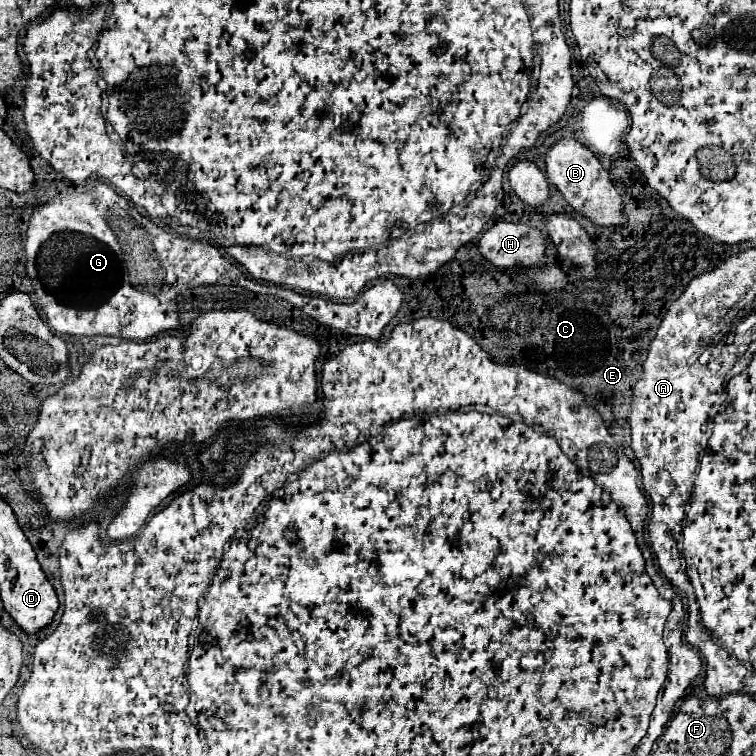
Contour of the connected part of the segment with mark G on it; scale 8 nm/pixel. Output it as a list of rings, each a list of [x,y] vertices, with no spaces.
[[[96,181],[94,189],[82,195],[68,195],[62,199],[54,199],[42,207],[34,207],[30,217],[28,237],[26,237],[26,257],[28,257],[28,277],[36,289],[36,301],[42,307],[42,313],[48,325],[58,335],[106,335],[106,337],[122,337],[122,339],[138,339],[144,341],[152,335],[162,331],[180,331],[182,323],[178,317],[178,297],[184,291],[190,291],[200,285],[238,285],[252,293],[266,293],[276,295],[288,301],[290,305],[302,309],[308,317],[318,321],[320,325],[338,329],[348,335],[358,335],[366,339],[380,339],[384,327],[394,319],[402,305],[400,289],[390,281],[382,279],[366,293],[362,293],[354,303],[342,305],[314,297],[314,295],[300,295],[296,291],[278,287],[278,285],[264,285],[252,281],[242,267],[228,261],[220,255],[216,247],[208,241],[192,241],[182,239],[176,233],[168,233],[158,227],[148,217],[140,215],[136,209],[130,209],[130,203],[120,197],[110,185]]]

